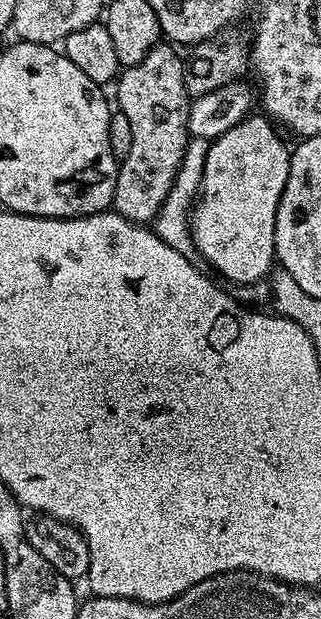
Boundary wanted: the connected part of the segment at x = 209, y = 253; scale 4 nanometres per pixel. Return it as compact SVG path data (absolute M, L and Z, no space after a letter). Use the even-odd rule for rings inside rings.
M255 117L244 118L210 143L199 192L189 213L191 238L198 257L203 257L220 274L220 279L228 278L232 284L262 282L272 273L271 265L274 267L277 262L274 250L277 210L289 178L292 151L279 139L280 131L266 117Z

